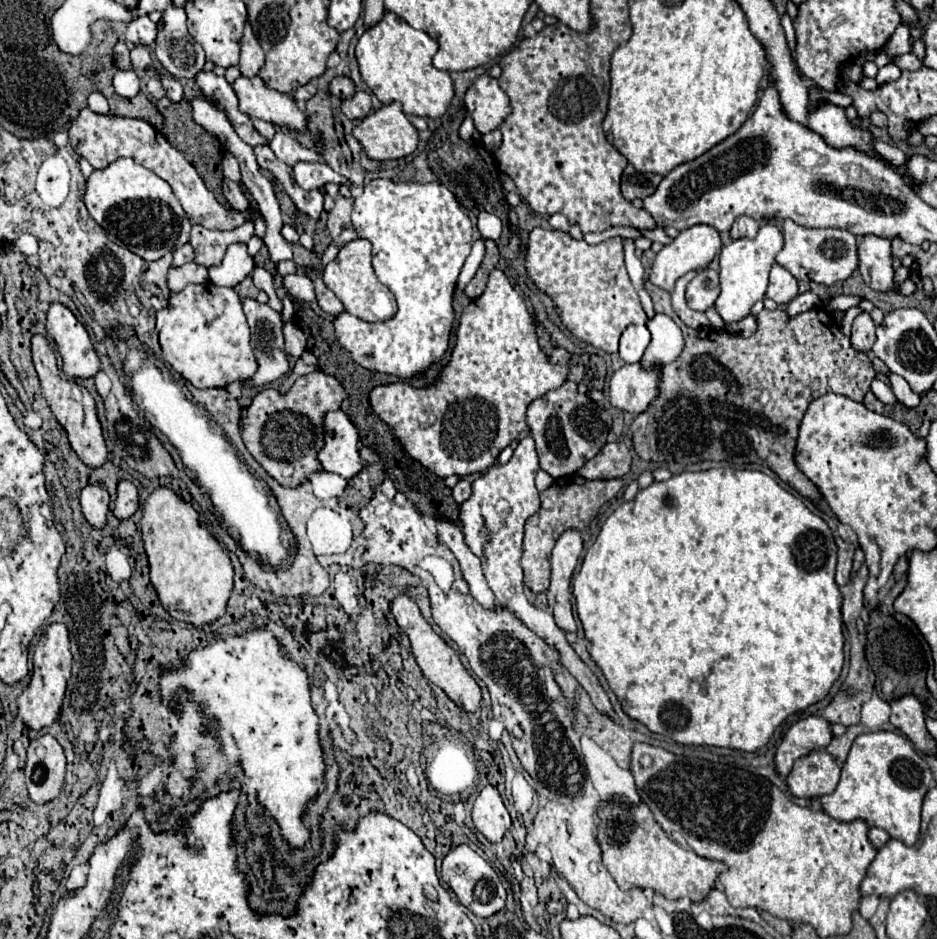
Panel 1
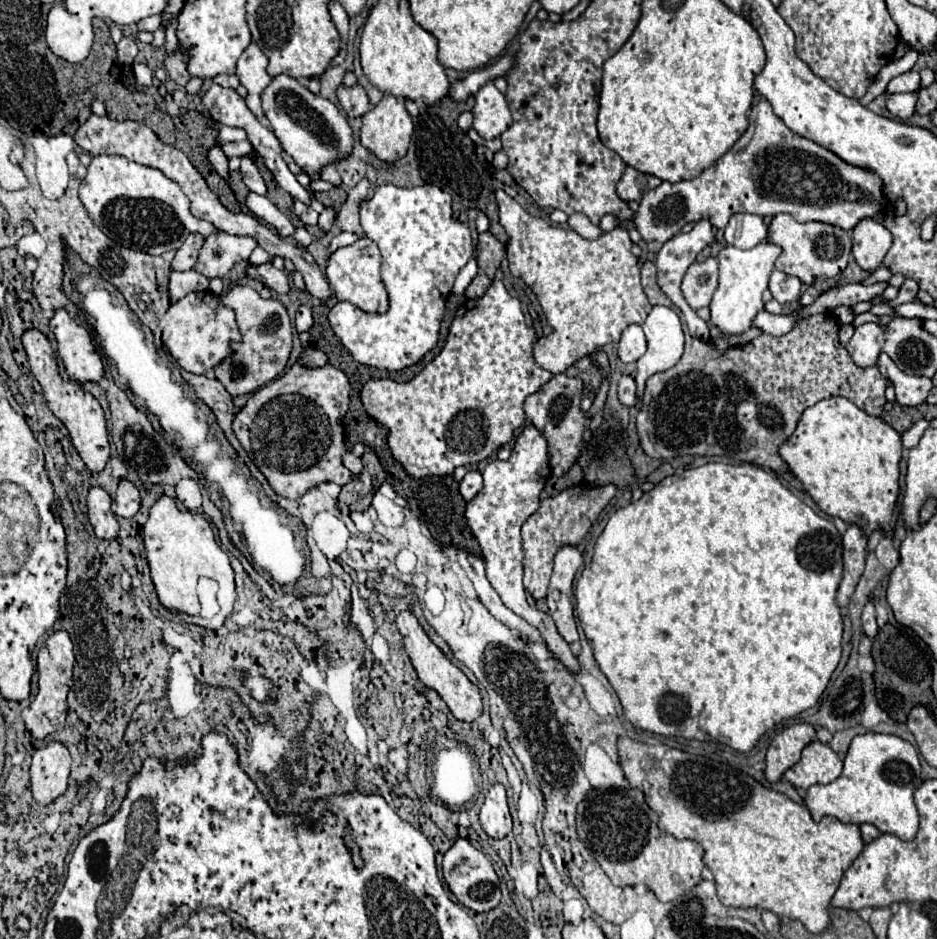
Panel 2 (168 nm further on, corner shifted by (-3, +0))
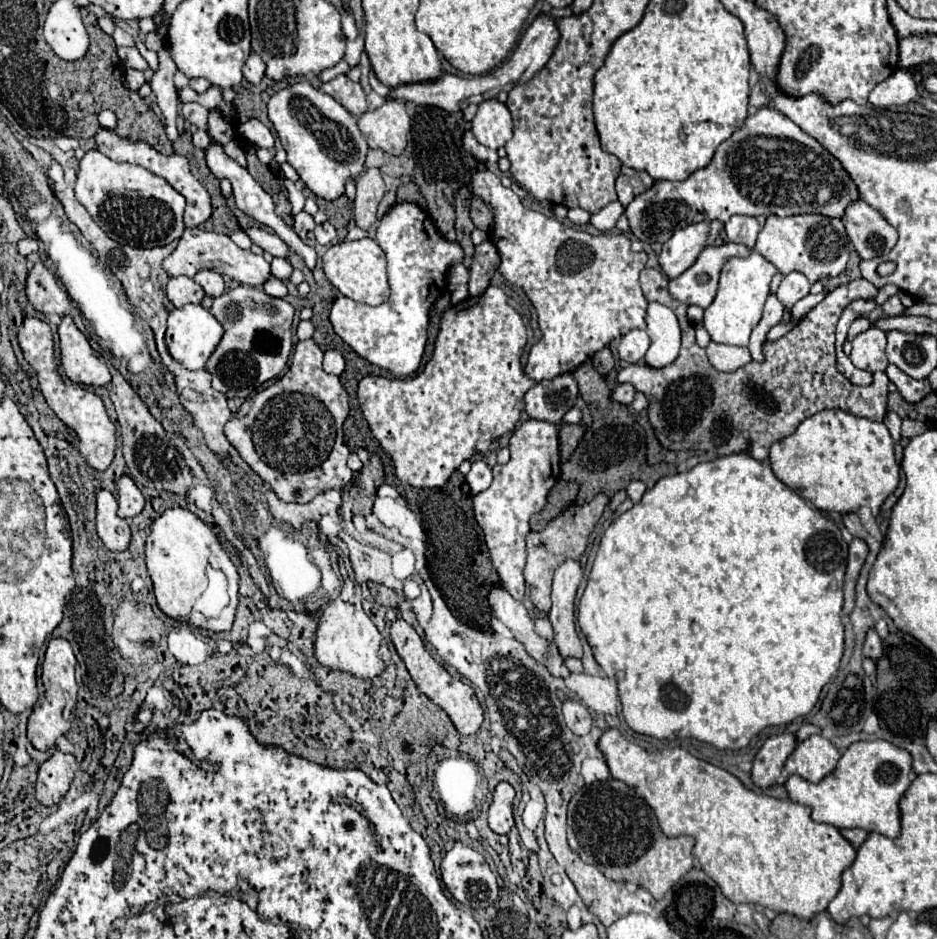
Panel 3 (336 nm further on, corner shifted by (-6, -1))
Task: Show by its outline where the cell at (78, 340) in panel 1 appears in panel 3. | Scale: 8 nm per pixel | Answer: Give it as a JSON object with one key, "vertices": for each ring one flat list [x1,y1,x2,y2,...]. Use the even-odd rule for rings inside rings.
{"vertices":[[70,315,62,317,58,325,60,335,60,361,70,381,90,387,102,387,110,383,110,373,104,357,96,353,84,333,74,325]]}

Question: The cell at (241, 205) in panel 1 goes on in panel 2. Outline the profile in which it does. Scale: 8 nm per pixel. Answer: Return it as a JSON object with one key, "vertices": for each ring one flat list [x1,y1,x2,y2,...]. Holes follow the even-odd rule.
{"vertices":[[213,146,213,148,209,148,207,158,209,158,209,162,213,164,213,168,215,168,225,180,229,180,229,174,227,174,227,156,223,154,223,150,221,150,219,146]]}

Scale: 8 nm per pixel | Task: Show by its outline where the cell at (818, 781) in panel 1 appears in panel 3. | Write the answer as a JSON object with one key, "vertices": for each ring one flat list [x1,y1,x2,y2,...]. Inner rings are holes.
{"vertices":[[812,735,804,739,798,749,788,757,788,775,800,775,808,783,818,783,830,775,840,759,840,751,822,735]]}

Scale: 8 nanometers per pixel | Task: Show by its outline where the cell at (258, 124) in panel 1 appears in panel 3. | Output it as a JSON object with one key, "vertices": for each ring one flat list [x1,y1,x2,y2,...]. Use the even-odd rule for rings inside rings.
{"vertices":[[250,53,250,57,246,59,244,63,244,79,252,85,258,85,262,79,264,79,264,73,266,73,266,65,264,61,258,57,258,53]]}

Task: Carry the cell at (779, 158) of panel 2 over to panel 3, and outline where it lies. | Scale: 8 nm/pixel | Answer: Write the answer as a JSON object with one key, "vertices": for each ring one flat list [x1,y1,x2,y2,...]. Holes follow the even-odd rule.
{"vertices":[[760,107,754,115,750,115,742,129,738,129,728,141,724,141,718,149,714,159,706,169,694,171,686,181,656,181,652,189,640,193,628,207,626,217,630,223,632,233,644,243,666,243,674,231,684,229,686,221,696,213,708,215,710,221,718,219,726,223,732,215,804,215,804,213,818,213,824,217,844,219,844,211,850,203,858,201,858,187,842,167,842,163,832,157,816,139,804,133,796,123,792,123,786,115,776,109]]}

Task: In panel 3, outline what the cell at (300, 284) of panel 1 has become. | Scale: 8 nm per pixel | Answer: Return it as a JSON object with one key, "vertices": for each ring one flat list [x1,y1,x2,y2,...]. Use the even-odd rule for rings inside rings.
{"vertices":[[198,227,184,231,184,235,178,241,178,247,174,249,174,253,170,257,166,257,162,267,166,269,166,273,170,277,178,277,178,275,194,277,200,269,208,267,208,269,214,269,222,275,228,275,230,279,234,279,242,285,254,285,254,287,262,287,272,277,270,263,266,263,262,255,254,255,250,251,240,249,228,235,202,231]]}

